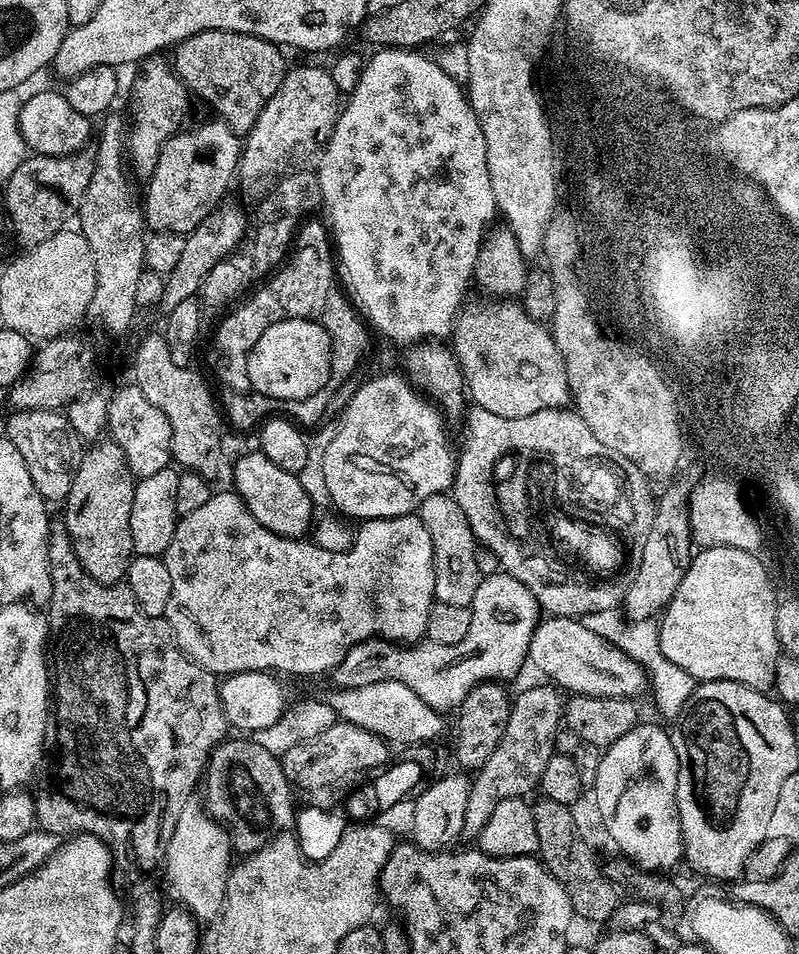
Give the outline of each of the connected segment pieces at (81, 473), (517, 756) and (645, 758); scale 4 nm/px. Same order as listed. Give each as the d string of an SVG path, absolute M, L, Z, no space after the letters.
M104 438L83 451L70 494L64 501L66 510L62 519L76 557L88 576L100 584L117 584L127 575L128 563L134 554L130 509L135 481L122 448L110 438Z
M541 683L517 696L515 693L510 718L506 722L506 734L502 734L502 742L498 742L494 754L490 754L475 773L476 780L474 776L471 781L466 800L465 837L479 837L482 826L486 826L486 818L494 814L498 802L506 802L506 798L524 798L529 795L527 792L537 791L542 770L546 770L546 762L550 762L556 751L555 736L566 707L565 697L555 687Z
M637 723L634 728L629 730L617 741L614 741L608 748L603 749L601 761L598 762L598 776L595 788L597 790L598 807L602 812L602 822L608 831L608 836L613 845L621 848L623 855L631 860L637 868L641 870L668 870L664 868L672 868L684 856L684 835L682 834L682 826L680 825L680 815L678 814L678 806L676 805L676 791L678 790L678 770L680 763L678 762L678 754L676 746L671 735L667 736L662 729L656 724Z

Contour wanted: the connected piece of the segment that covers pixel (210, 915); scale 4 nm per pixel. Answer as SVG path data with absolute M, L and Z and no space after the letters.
M199 799L188 800L186 806L182 806L182 814L178 814L178 826L174 826L174 834L170 834L166 859L162 864L169 898L191 912L197 921L215 921L224 911L228 874L234 864L232 856L232 839L224 825L209 815Z

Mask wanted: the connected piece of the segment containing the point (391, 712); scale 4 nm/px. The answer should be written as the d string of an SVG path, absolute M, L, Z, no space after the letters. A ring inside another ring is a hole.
M387 680L374 682L370 686L336 688L326 696L326 703L336 711L337 717L343 723L370 730L375 736L380 736L393 745L436 742L444 732L445 717L435 708L431 708L425 700L418 698L418 694L414 694L414 690L410 690L410 686L402 682Z

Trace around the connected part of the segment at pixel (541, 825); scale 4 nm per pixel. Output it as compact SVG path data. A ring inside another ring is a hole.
M539 799L532 807L539 840L539 857L545 868L554 874L567 890L573 913L590 922L607 923L620 903L617 887L608 880L596 860L597 853L580 836L572 818L570 806L553 800ZM596 855L596 856L595 856Z

